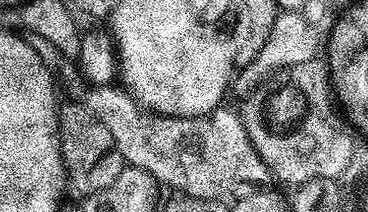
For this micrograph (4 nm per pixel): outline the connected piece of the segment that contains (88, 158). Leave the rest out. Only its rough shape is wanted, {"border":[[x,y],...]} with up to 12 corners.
{"border":[[82,101],[58,103],[70,189],[109,188],[125,168],[112,133]]}

